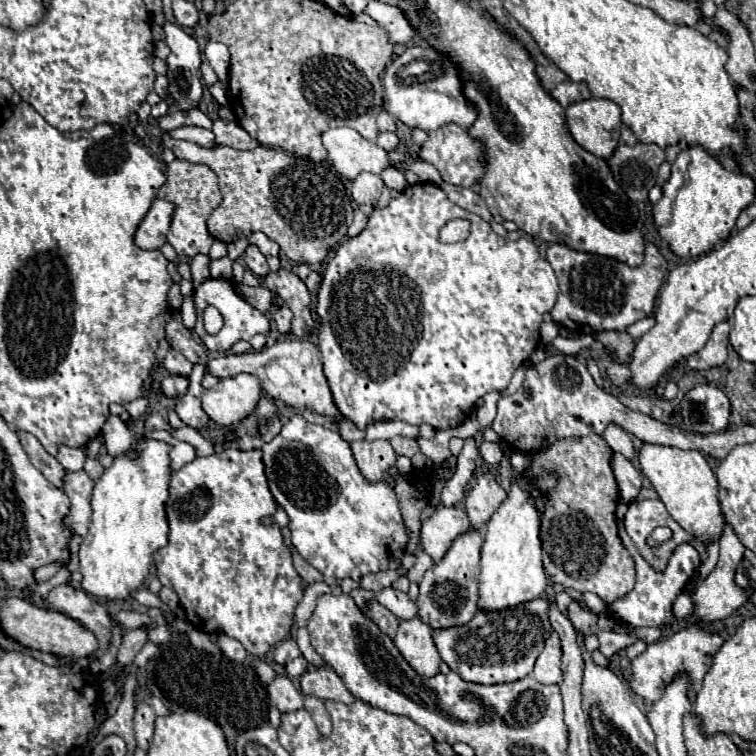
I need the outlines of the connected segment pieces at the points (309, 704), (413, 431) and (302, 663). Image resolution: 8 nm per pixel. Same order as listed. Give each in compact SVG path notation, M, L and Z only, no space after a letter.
M307 696L305 698L305 710L313 716L319 732L323 736L329 736L331 734L331 718L329 718L329 712L327 712L323 700L319 700L315 696Z
M381 420L381 422L375 422L375 424L367 426L367 430L365 430L365 440L367 442L373 442L373 440L391 440L395 436L417 438L419 436L419 428L417 426L411 426L407 422Z
M301 656L301 658L295 658L291 664L287 664L285 670L289 676L301 676L307 670L307 666L309 666L309 662Z

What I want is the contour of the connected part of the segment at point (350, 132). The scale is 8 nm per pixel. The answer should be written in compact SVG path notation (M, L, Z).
M331 128L321 134L321 140L329 162L347 180L353 180L361 172L381 174L389 166L387 152L359 136L353 128Z

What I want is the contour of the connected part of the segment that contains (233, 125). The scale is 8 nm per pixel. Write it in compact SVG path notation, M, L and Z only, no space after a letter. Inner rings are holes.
M213 120L213 134L215 134L215 144L227 144L237 150L253 150L259 144L237 122Z

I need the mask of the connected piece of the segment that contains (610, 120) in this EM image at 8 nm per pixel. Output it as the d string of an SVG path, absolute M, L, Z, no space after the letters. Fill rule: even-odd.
M589 98L569 104L565 112L575 142L607 160L619 142L621 108L605 98Z

